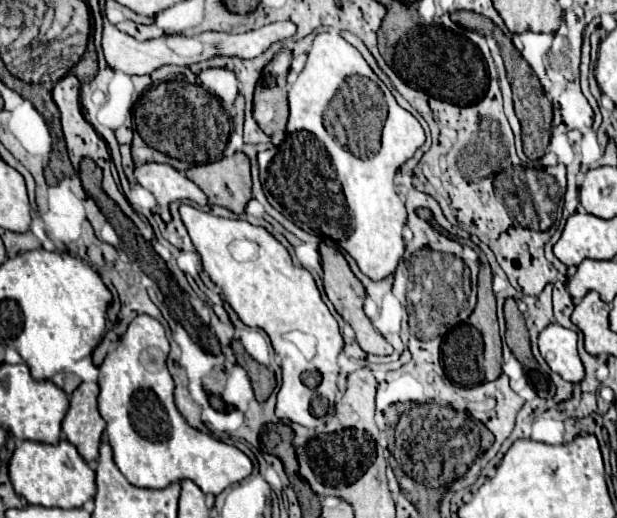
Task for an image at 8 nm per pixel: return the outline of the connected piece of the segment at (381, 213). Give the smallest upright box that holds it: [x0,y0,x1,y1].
[259,33,425,281]

